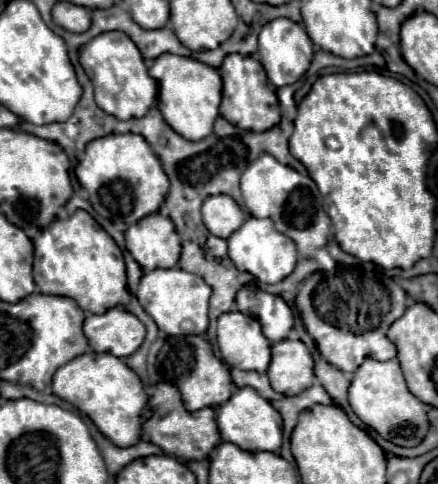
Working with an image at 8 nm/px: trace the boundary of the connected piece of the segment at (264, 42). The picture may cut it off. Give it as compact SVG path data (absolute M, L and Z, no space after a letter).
M275 18L267 22L261 32L259 32L259 50L257 50L257 60L265 66L267 78L273 86L287 86L295 84L309 68L311 58L313 58L313 42L307 36L305 28L289 18Z

